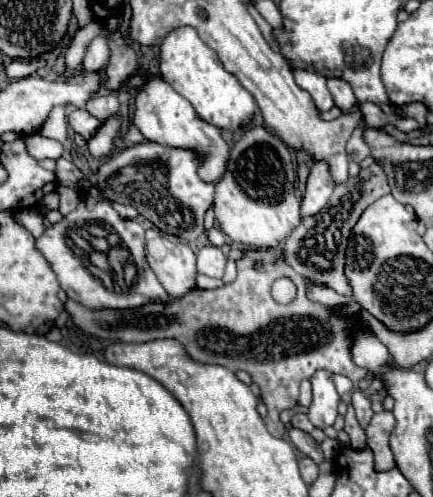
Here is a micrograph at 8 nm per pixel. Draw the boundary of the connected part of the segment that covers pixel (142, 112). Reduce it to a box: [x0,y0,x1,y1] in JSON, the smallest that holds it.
[133,76,229,184]

